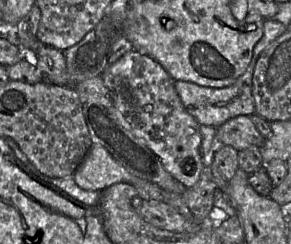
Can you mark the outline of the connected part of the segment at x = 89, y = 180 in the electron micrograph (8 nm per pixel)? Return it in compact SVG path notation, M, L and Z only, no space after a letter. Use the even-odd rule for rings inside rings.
M92 145L73 173L76 184L84 190L101 191L116 184L139 186L141 178L130 174L102 146Z

